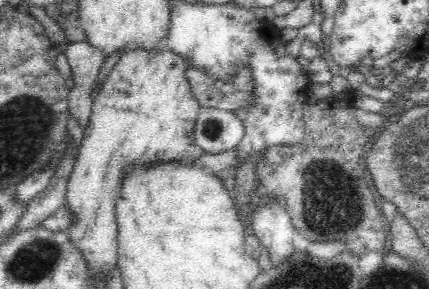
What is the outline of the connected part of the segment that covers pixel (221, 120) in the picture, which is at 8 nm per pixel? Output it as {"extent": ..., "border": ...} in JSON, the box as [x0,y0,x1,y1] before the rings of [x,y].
{"extent":[195,108,245,153],"border":[[[202,108],[195,124],[196,145],[204,153],[223,153],[236,148],[243,139],[245,126],[236,112],[223,108]]]}

